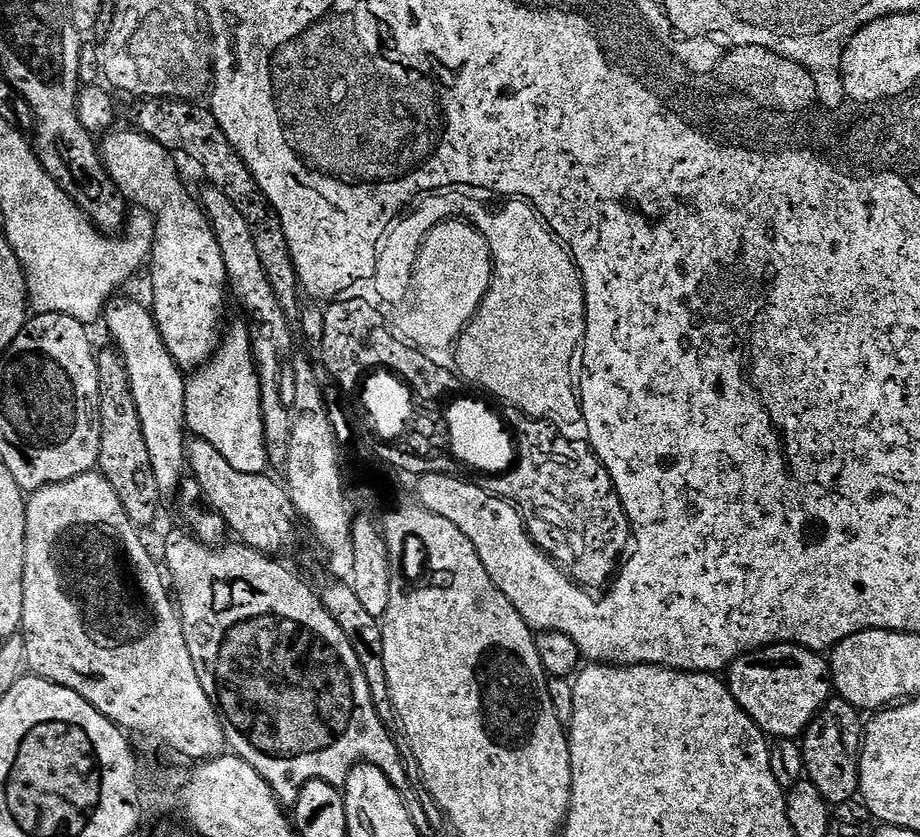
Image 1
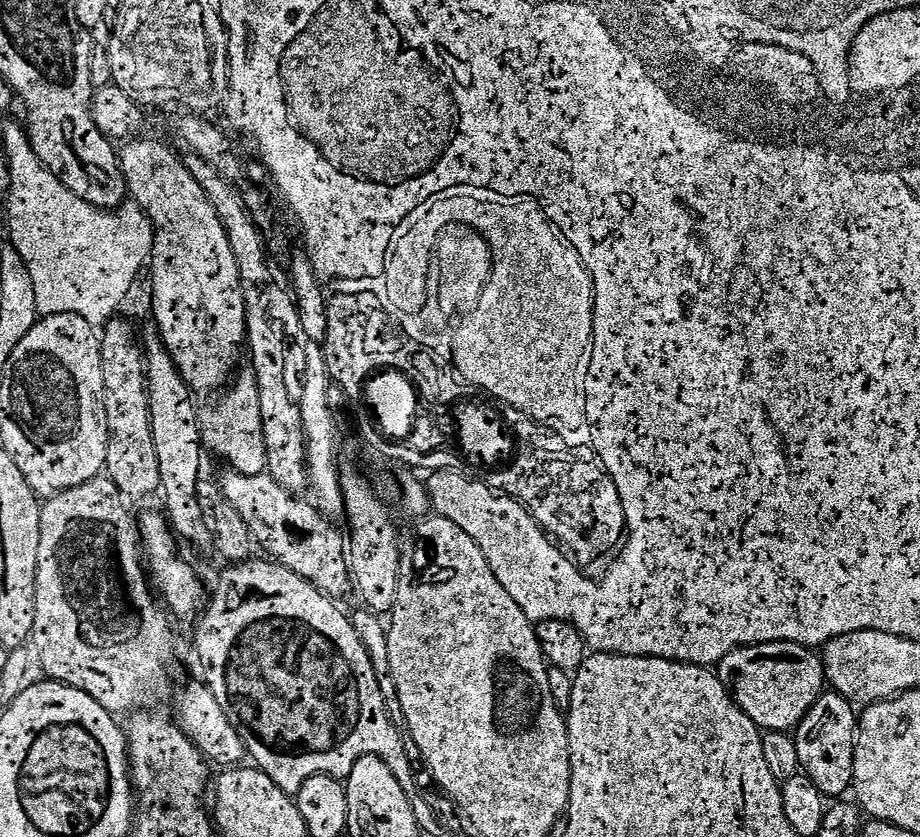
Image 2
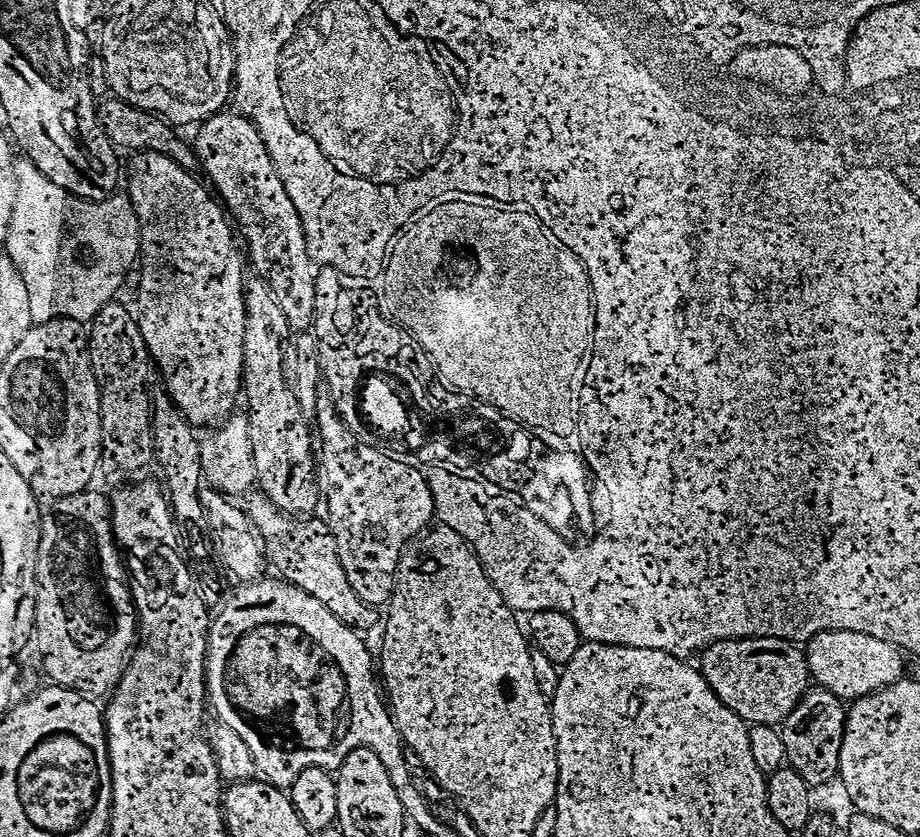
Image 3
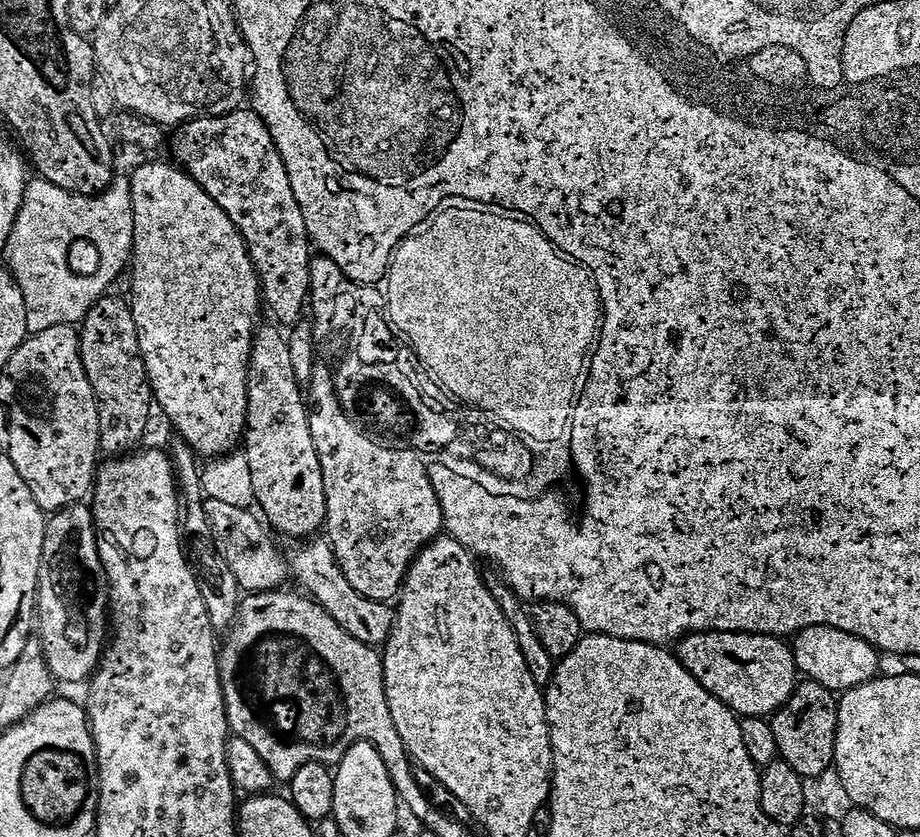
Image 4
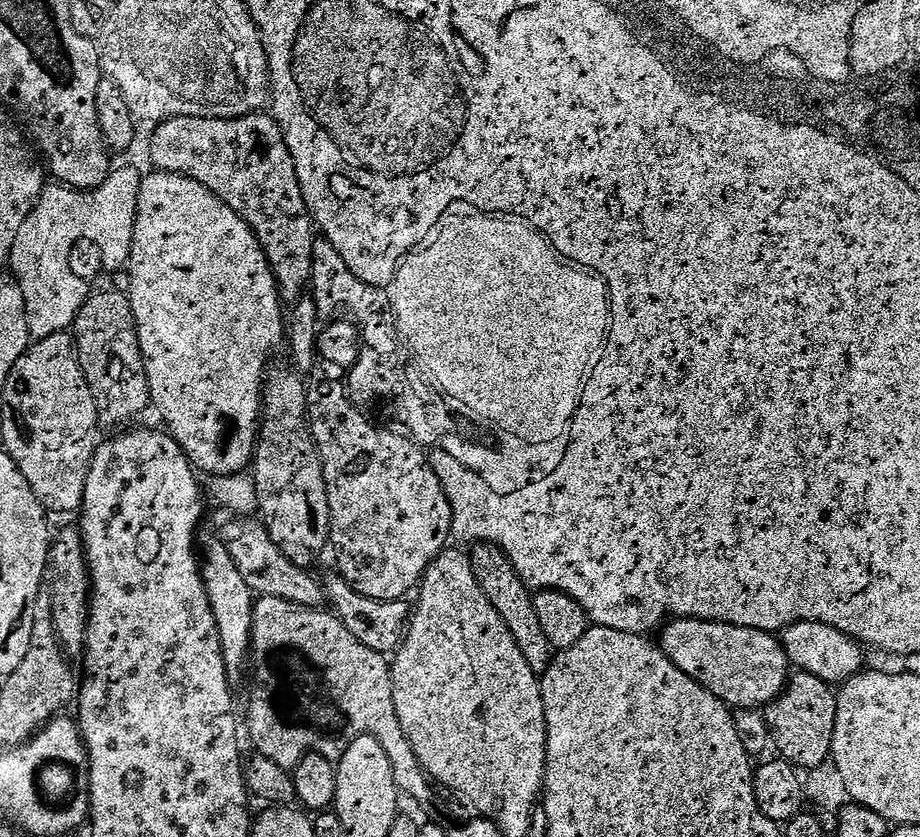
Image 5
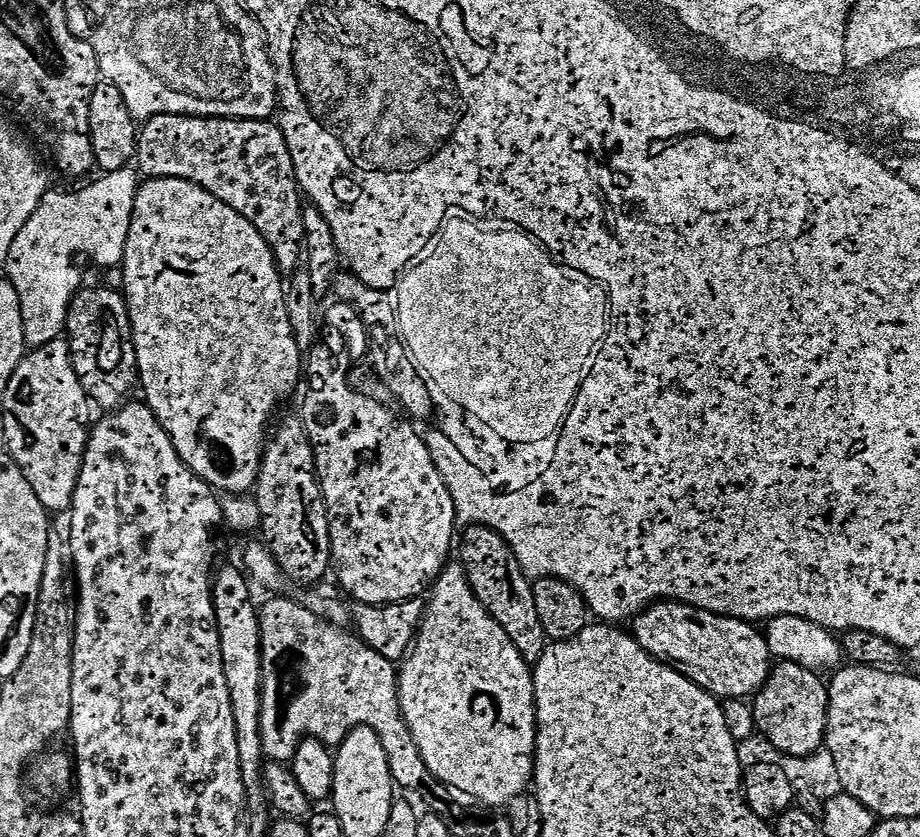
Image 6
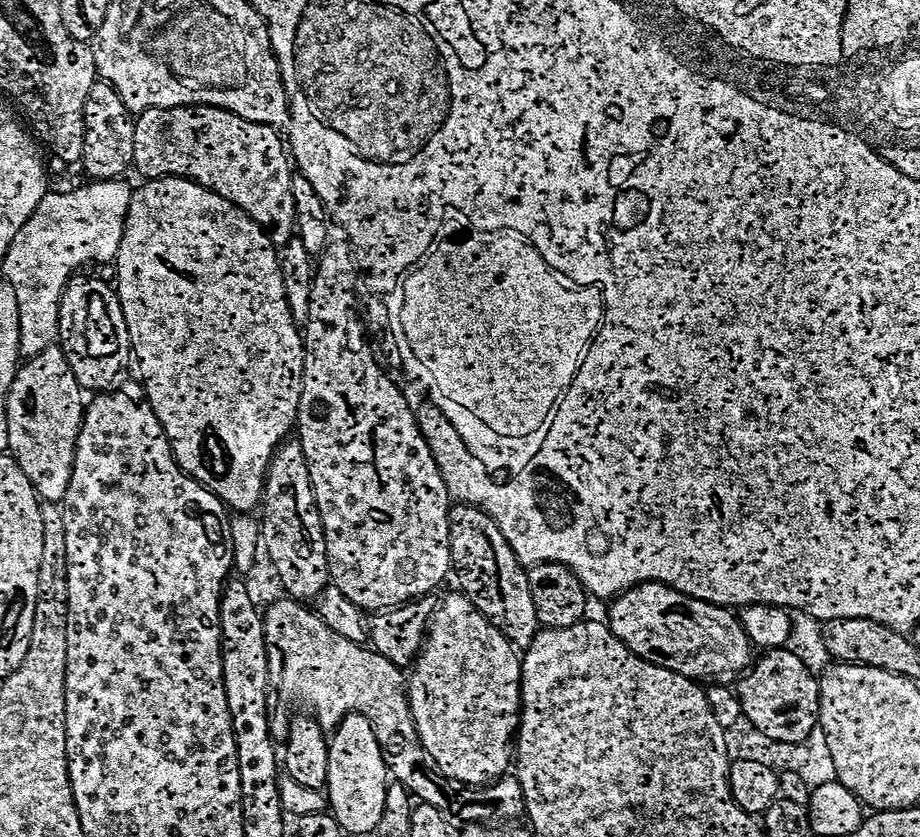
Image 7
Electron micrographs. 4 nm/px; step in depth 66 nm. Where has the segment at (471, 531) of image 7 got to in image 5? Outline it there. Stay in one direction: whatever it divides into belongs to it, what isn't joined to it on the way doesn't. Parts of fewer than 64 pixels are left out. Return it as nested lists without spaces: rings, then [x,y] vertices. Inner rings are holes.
[[[480,542],[473,548],[476,549],[470,552],[472,573],[478,586],[482,586],[482,594],[486,594],[490,606],[494,606],[494,610],[498,610],[502,622],[506,622],[518,650],[522,650],[522,658],[526,658],[526,662],[530,666],[530,670],[534,670],[538,674],[544,673],[550,663],[550,649],[546,642],[546,634],[542,634],[542,626],[538,626],[538,614],[534,614],[533,593],[520,580],[520,576],[517,575],[501,548],[491,542]]]

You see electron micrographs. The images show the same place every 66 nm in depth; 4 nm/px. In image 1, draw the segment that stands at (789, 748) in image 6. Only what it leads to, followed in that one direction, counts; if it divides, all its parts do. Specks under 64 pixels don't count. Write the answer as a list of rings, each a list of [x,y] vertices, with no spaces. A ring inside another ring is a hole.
[[[839,698],[828,703],[812,718],[802,736],[804,771],[807,779],[824,795],[829,805],[849,803],[857,795],[860,778],[861,713]]]

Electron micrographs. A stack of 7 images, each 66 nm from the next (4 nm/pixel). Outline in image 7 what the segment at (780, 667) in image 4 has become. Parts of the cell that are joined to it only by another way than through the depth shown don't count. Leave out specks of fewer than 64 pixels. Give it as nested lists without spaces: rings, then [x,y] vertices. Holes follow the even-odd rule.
[[[641,584],[638,586],[638,594],[634,587],[634,600],[644,600],[644,604],[632,604],[632,612],[615,612],[609,607],[606,620],[624,620],[624,624],[628,624],[630,638],[620,640],[638,658],[674,674],[682,674],[701,686],[735,685],[751,669],[754,663],[754,645],[735,611],[683,596],[666,584]]]

